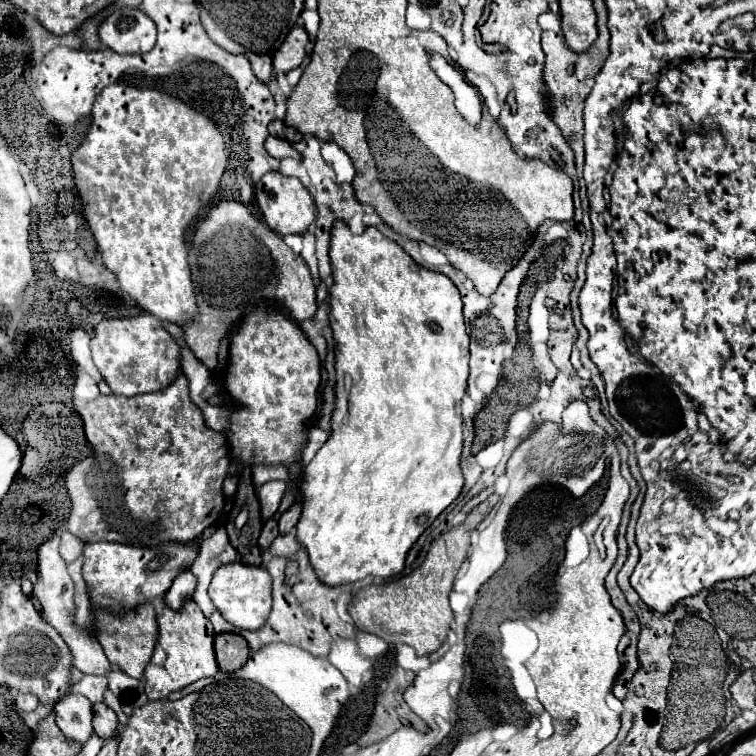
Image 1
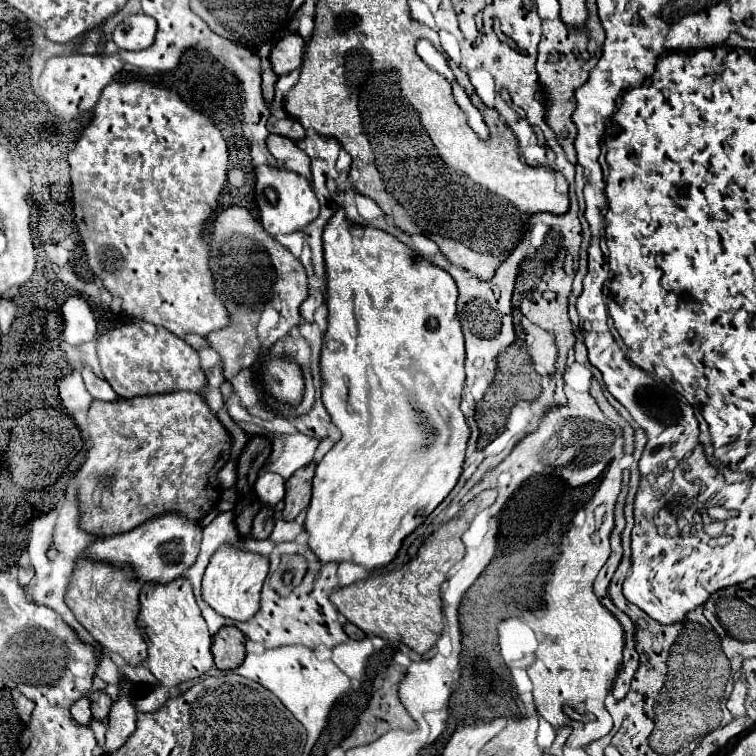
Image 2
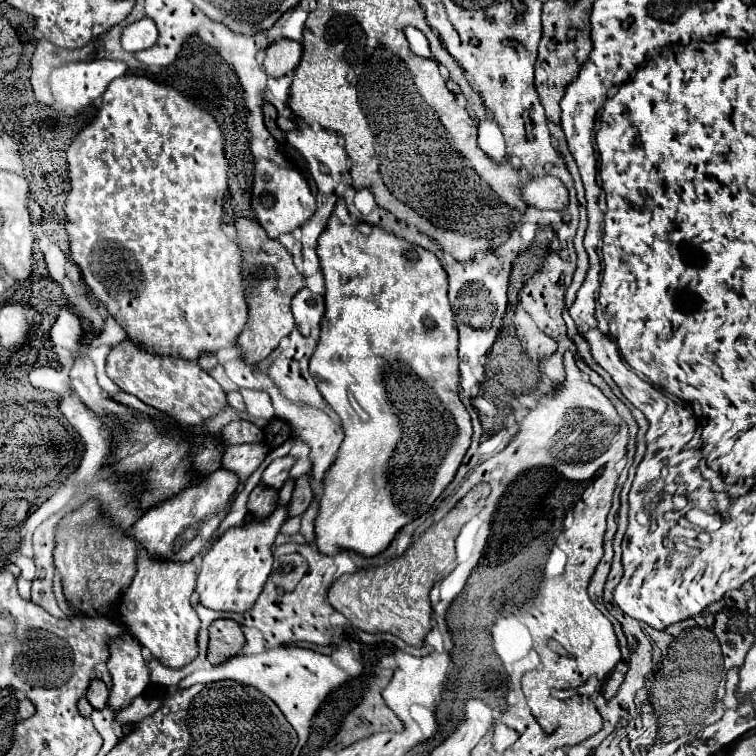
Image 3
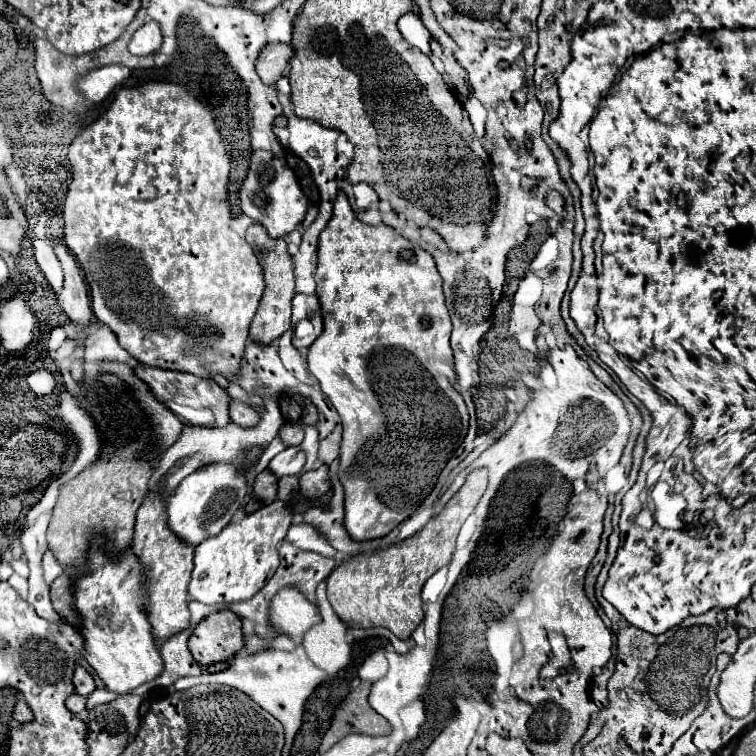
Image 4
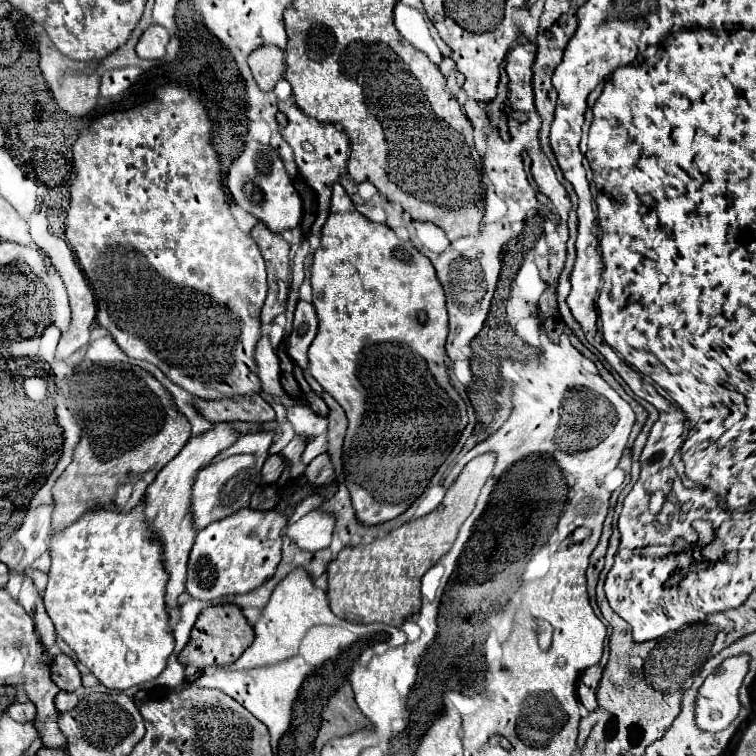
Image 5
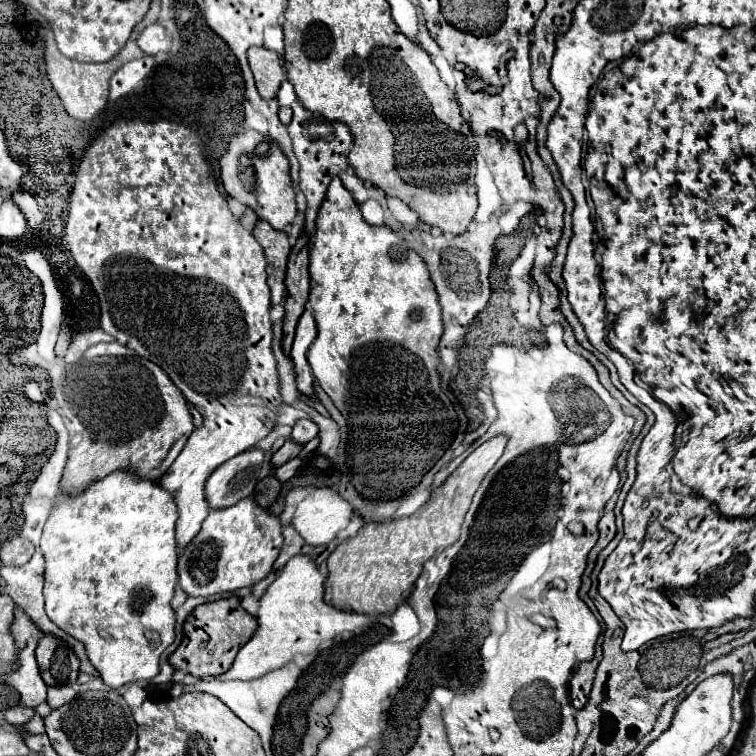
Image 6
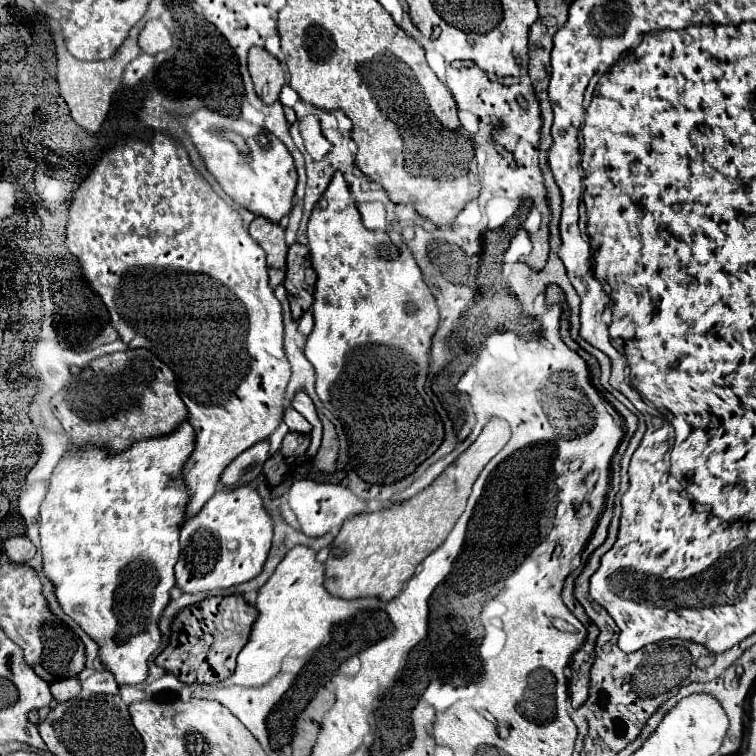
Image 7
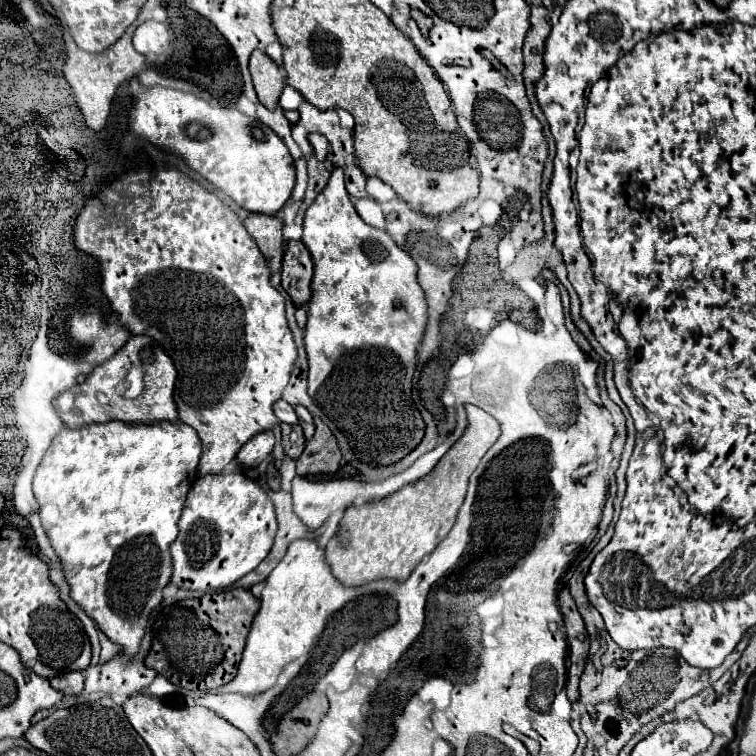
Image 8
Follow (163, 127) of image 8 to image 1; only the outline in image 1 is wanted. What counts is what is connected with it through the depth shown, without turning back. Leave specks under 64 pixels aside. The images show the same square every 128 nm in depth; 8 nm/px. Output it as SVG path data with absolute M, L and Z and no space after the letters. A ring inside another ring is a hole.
M280 172L264 174L262 180L256 184L256 200L266 218L266 224L278 234L304 234L308 226L316 220L316 204L310 192L302 186L298 178L282 176Z

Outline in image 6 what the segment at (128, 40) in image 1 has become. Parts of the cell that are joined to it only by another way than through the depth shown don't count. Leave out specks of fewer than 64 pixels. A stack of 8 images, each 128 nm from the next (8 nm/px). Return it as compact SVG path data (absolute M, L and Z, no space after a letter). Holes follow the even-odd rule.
M150 24L142 30L142 34L138 38L138 46L144 54L156 56L160 52L170 50L170 38L166 36L166 30L160 24Z

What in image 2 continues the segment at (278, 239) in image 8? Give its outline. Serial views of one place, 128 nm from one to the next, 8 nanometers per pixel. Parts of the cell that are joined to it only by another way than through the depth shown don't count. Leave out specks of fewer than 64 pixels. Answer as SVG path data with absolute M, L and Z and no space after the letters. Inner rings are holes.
M230 206L220 212L210 234L210 270L214 274L216 292L230 312L230 324L228 328L212 332L204 340L220 354L222 374L230 380L240 370L254 368L260 352L270 350L276 340L302 322L298 308L308 294L308 276L302 262L294 258L274 236L270 236L242 206ZM260 322L264 322L270 330L256 330Z

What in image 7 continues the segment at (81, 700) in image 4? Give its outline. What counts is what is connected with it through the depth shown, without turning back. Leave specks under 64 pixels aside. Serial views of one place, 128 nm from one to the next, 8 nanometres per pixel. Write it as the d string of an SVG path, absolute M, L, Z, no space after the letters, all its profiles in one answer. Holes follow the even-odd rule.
M66 678L66 680L58 680L50 686L52 696L56 702L66 702L70 698L76 698L80 694L80 682L78 678Z

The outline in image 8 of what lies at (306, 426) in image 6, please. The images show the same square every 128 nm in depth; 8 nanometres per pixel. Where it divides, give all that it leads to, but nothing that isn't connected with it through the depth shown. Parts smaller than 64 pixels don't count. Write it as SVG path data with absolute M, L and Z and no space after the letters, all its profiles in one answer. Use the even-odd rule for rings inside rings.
M278 400L274 404L274 414L278 416L280 422L286 422L286 424L298 424L298 416L294 412L294 408L290 404L286 404L284 400Z

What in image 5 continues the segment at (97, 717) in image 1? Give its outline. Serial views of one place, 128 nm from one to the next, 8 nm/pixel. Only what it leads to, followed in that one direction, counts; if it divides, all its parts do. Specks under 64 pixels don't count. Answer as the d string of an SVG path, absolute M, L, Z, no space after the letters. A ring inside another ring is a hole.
M64 654L56 656L56 662L50 672L52 672L52 680L66 692L74 692L82 686L82 676L80 676L76 664Z

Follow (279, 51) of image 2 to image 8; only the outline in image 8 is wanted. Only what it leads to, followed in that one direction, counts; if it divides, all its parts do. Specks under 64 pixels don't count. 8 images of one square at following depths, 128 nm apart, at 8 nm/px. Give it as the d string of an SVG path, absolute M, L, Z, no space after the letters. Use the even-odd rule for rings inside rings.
M254 50L250 56L250 74L256 86L258 100L268 110L274 110L278 106L278 100L284 88L284 76L280 68L262 50Z

